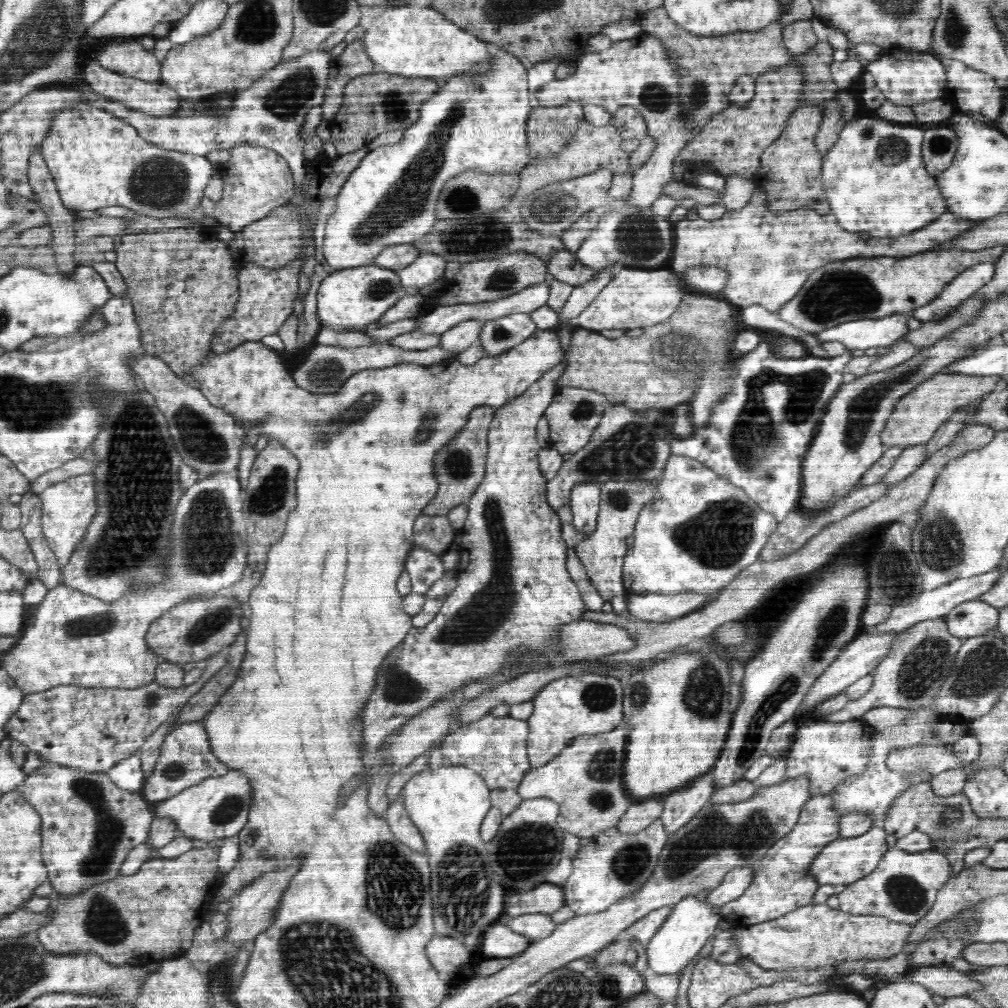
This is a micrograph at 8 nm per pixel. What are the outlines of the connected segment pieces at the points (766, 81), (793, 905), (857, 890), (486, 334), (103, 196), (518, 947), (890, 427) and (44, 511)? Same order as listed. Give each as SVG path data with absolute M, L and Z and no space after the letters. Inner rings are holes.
M780 67L780 72L766 71L760 80L755 80L754 96L746 106L731 104L702 126L694 140L684 144L672 164L674 180L692 186L692 182L704 172L713 172L724 178L734 175L754 178L764 151L780 138L790 114L800 107L800 67Z
M816 795L808 799L799 812L799 820L794 829L788 835L777 840L776 844L769 848L768 855L760 860L759 865L756 866L753 880L742 896L720 906L722 918L730 922L732 928L736 929L774 920L779 916L787 915L788 912L795 911L797 908L812 904L811 900L814 899L815 892L820 884L811 876L811 862L817 854L820 854L822 847L840 838L840 820L841 815L832 810L832 798L830 796Z
M894 846L884 852L876 870L845 885L845 889L837 894L839 909L853 915L881 916L892 922L914 925L930 912L938 890L953 875L948 859L933 848L924 852L906 852Z
M517 312L484 323L479 341L485 348L484 354L496 358L503 352L511 351L536 331L538 327L530 318L530 313Z
M86 104L59 114L40 151L66 209L98 212L105 206L124 206L136 216L184 217L207 228L220 225L200 207L204 189L218 172L207 157L150 144L127 121Z
M494 924L488 928L488 932L484 934L484 942L482 942L482 950L484 958L496 957L515 957L524 952L532 941L524 935L514 932L508 928L507 924ZM504 924L504 926L502 926Z
M954 372L934 375L898 400L894 412L888 416L886 427L881 432L881 441L886 448L897 446L904 449L928 442L959 408L984 397L992 391L998 380L999 376L960 376Z
M82 474L76 476L76 478L70 478L68 481L60 481L57 484L50 485L48 488L41 490L40 494L36 494L40 497L41 502L41 523L43 533L47 538L49 547L56 555L57 561L61 566L66 565L69 562L70 555L78 547L76 544L82 542L82 536L88 528L88 524L92 522L94 514L96 514L96 492L94 492L94 478L90 474Z

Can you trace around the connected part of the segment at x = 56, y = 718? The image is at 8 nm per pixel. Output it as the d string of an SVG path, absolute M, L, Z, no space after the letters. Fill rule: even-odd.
M227 648L222 649L220 652L213 654L212 656L204 659L202 661L202 676L200 680L194 684L183 685L181 688L165 688L165 686L158 685L154 681L150 684L144 684L138 688L123 690L122 688L83 688L76 685L58 686L50 688L48 691L36 692L30 695L26 695L21 701L20 709L9 718L8 723L4 726L5 737L10 738L10 740L17 740L17 743L24 744L24 747L28 748L28 751L35 752L38 757L44 762L56 763L59 765L64 765L65 767L77 768L83 770L84 772L99 772L106 773L109 768L120 763L124 758L131 756L133 753L140 751L142 746L149 740L148 736L152 736L156 729L158 729L162 724L165 724L182 706L188 703L188 700L197 694L203 686L210 680L212 675L215 675L228 658Z

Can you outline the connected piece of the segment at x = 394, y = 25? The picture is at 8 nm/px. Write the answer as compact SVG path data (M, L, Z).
M432 6L388 8L378 20L372 22L372 28L365 33L364 44L370 60L390 75L448 80L458 72L485 72L482 62L492 64L488 45L484 41L452 24L447 16L432 9Z

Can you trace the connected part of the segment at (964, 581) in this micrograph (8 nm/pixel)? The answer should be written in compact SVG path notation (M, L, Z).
M998 568L984 574L978 574L978 576L952 580L952 582L931 591L923 591L914 602L910 602L910 604L906 604L906 606L896 606L896 608L892 608L890 616L886 618L884 622L880 622L880 624L876 624L876 626L863 626L862 632L887 633L901 630L906 631L917 622L945 617L952 608L956 608L956 605L962 604L962 602L966 600L978 599L984 592L988 592L993 584L996 584L997 580L1000 580L1000 569Z

